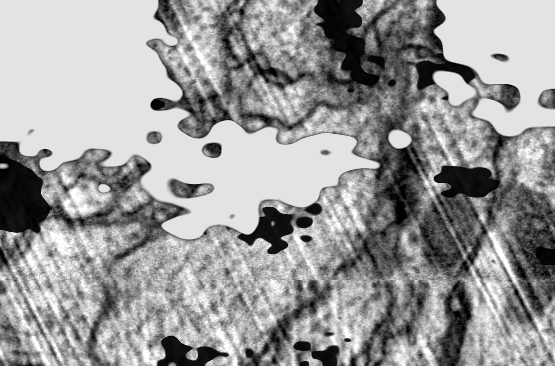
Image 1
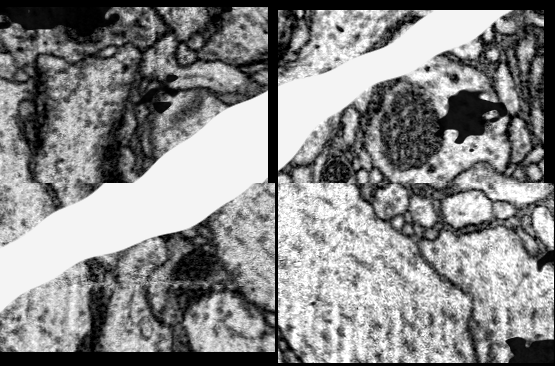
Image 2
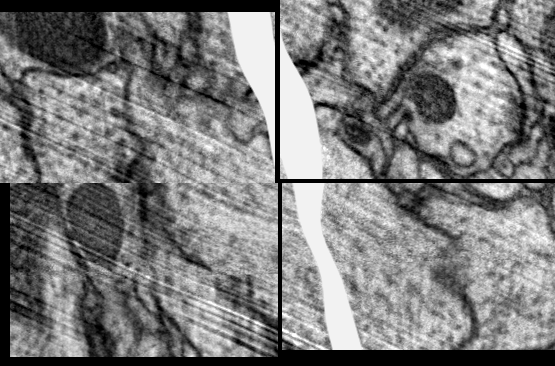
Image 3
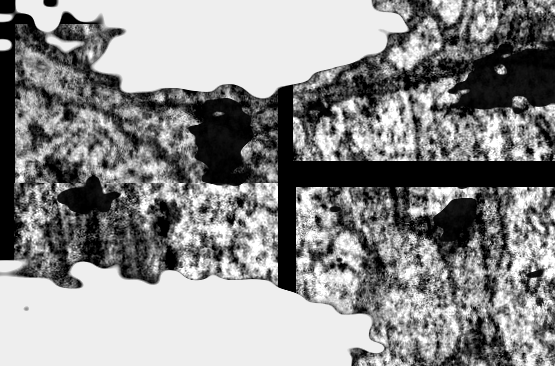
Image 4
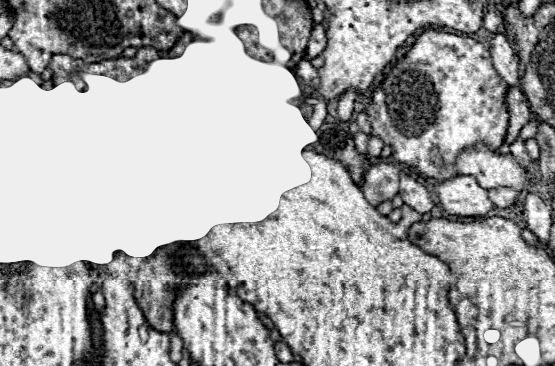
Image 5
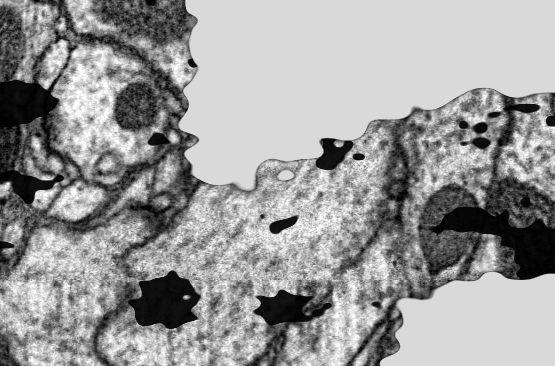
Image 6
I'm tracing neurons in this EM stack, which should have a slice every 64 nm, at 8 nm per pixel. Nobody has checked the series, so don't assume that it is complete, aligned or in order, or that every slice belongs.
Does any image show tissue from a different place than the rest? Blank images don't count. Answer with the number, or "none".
4

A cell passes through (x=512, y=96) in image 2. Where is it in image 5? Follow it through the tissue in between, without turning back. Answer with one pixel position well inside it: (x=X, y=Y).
(x=504, y=59)

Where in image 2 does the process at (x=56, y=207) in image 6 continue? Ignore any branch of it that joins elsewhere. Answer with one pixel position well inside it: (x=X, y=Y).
(x=467, y=208)

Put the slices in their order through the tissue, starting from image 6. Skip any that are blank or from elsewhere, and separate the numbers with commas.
6, 3, 1, 5, 2

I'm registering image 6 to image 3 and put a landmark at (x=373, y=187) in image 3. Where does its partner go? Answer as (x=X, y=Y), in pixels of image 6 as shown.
(x=198, y=206)

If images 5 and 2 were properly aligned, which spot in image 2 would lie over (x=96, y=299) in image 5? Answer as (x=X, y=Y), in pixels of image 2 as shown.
(x=104, y=301)

